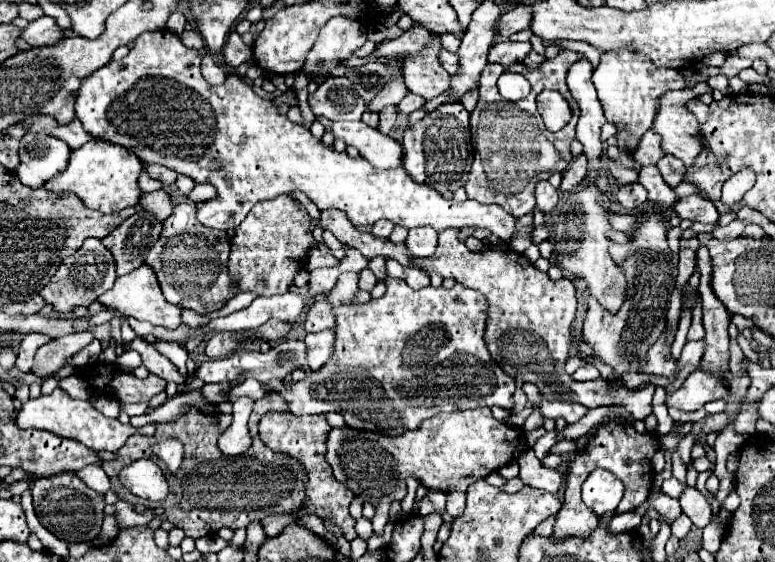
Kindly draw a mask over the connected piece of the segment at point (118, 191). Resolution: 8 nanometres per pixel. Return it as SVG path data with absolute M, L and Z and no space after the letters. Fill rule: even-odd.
M91 140L71 152L65 172L49 180L45 188L57 194L73 192L85 202L85 206L95 208L103 214L113 214L113 212L121 212L123 208L131 208L139 204L139 196L143 194L137 186L141 170L143 170L141 160L133 152L127 152L127 148L103 140Z

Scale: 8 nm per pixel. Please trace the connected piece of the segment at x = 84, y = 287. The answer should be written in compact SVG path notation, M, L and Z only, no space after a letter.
M87 238L85 244L75 254L71 254L69 258L65 258L61 262L61 266L57 268L51 282L39 294L45 300L45 304L49 304L59 318L67 318L67 316L71 316L71 312L77 306L87 308L91 302L95 302L97 296L101 296L105 290L109 290L113 286L115 278L117 278L117 274L115 274L115 262L113 262L111 252L107 252L107 248L101 244L101 240Z

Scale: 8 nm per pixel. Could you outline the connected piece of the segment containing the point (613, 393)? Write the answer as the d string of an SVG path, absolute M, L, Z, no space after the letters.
M447 228L439 232L439 246L437 252L429 258L411 257L414 264L419 264L421 270L427 274L441 274L443 278L455 278L459 284L479 290L481 294L487 296L489 300L489 310L487 310L487 326L485 326L485 344L491 352L491 358L503 368L505 374L511 378L521 378L523 382L533 382L537 384L539 392L547 400L565 400L565 402L577 402L583 404L585 408L599 408L599 406L623 406L625 412L635 418L635 420L645 420L653 408L653 392L655 386L645 386L639 390L629 390L623 384L611 384L603 380L601 376L595 378L595 382L575 382L571 376L565 374L565 360L569 356L569 350L573 348L571 340L571 322L577 312L577 298L575 298L575 288L573 282L567 278L561 280L551 280L549 274L537 270L523 254L511 250L511 248L485 248L481 252L471 252L467 250L465 242L458 239L460 230Z

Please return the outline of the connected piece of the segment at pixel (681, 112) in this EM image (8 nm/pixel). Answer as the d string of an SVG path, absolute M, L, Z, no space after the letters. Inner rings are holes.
M673 90L661 98L659 112L655 116L653 132L663 136L663 152L683 160L685 168L695 164L695 156L703 150L703 136L699 122L687 110L687 104L695 98L693 90Z

